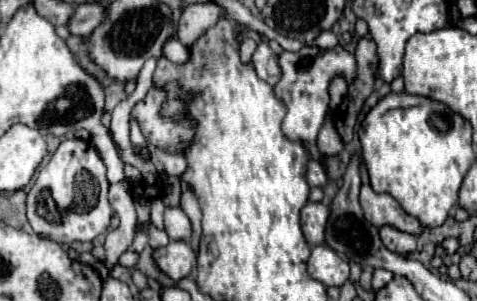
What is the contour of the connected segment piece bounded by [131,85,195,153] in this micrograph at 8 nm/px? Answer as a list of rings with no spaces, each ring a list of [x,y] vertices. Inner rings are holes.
[[[153,85],[145,99],[133,107],[131,119],[139,123],[141,133],[151,145],[165,153],[183,153],[191,147],[195,137],[195,119],[187,111],[183,111],[177,119],[163,115],[165,101],[167,89]]]

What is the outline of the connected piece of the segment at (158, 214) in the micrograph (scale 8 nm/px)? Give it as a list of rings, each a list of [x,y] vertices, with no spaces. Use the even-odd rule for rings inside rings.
[[[161,199],[151,201],[151,221],[159,231],[163,231],[163,209],[165,209],[165,205]]]

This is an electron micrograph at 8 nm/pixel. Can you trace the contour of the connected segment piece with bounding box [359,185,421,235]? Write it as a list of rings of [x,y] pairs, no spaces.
[[[361,185],[359,203],[365,213],[365,219],[371,221],[375,227],[391,225],[413,235],[421,233],[421,223],[415,217],[407,215],[389,193],[375,193],[371,185]]]

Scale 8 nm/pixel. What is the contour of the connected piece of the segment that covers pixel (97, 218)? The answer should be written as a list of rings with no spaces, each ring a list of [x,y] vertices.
[[[63,139],[27,193],[27,219],[33,231],[55,243],[93,241],[111,221],[107,169],[95,147],[83,139]]]

